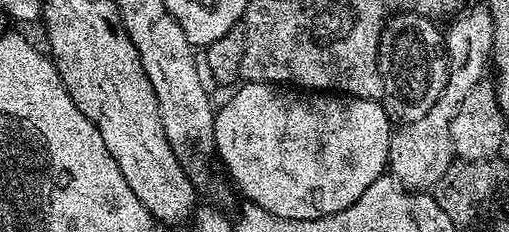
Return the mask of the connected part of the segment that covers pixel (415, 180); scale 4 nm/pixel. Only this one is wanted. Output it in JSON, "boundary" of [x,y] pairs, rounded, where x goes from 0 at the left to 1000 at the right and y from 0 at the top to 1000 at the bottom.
{"boundary":[[[927,216],[927,250],[919,250],[919,284],[896,319],[896,341],[882,336],[880,366],[872,375],[868,414],[829,500],[811,526],[792,530],[772,573],[770,616],[762,642],[762,716],[768,763],[778,767],[798,815],[819,828],[841,828],[857,806],[861,776],[868,776],[868,741],[884,724],[892,694],[888,642],[888,591],[884,586],[884,534],[896,496],[896,466],[916,409],[912,405],[912,353],[927,353],[935,336],[935,302],[943,302],[943,250],[935,250],[935,216]]]}

